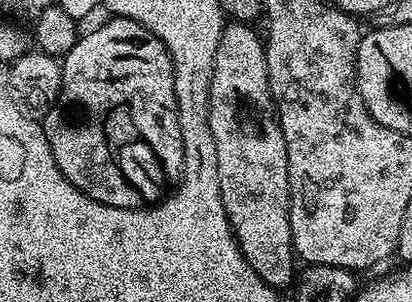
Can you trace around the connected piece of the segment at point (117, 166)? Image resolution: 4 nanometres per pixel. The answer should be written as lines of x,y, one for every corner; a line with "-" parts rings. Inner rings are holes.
113,16
109,18
106,24
101,24
98,28
93,28
89,33
78,35
77,41
71,46
71,50
66,53
63,59
60,61
62,70
62,86
61,92
58,95
56,102
53,104
52,108
45,113
43,117
43,127
45,129
45,137
47,142
51,146
51,154
55,158
55,162
59,166
59,170
67,178
67,182
71,182
74,186
80,190
80,192
85,192
91,198
95,198
99,202
103,202
107,206
115,206
116,208
143,208
146,207
164,197
167,192
167,187
165,188
165,183
170,180
170,182
176,182
181,179
181,171
185,167
185,151
183,150
183,138
179,134
179,122
177,121
177,103
175,102
175,86
173,85
173,63
169,57
168,50
163,46
163,42
159,38
155,38
155,34
151,34
143,26
139,26
139,22
134,20
128,20
122,16

